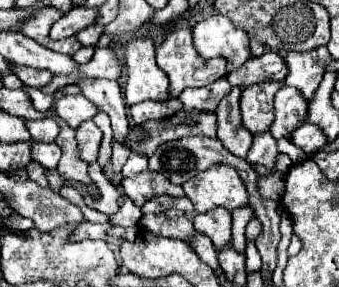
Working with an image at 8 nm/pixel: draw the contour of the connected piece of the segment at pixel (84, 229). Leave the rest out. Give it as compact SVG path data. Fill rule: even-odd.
M84 221L80 223L73 234L70 236L70 240L74 242L80 242L85 239L109 239L106 236L106 230L110 228L110 223L90 223Z

